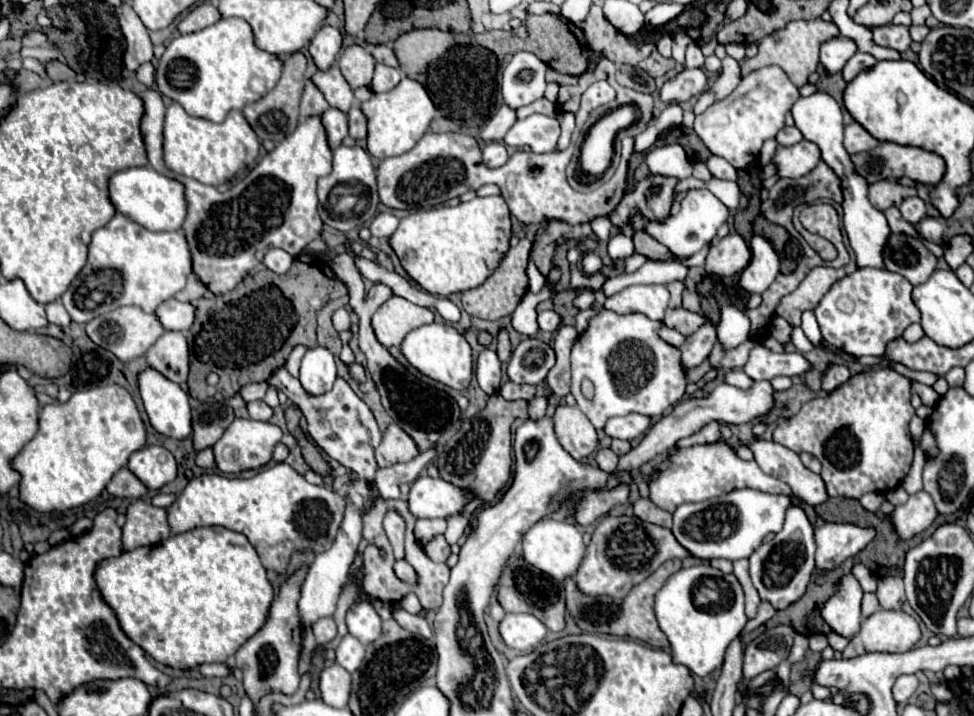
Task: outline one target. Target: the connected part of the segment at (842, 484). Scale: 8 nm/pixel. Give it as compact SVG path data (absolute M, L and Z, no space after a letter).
M891 368L867 370L851 376L849 382L845 382L845 386L839 386L825 398L817 398L803 404L803 408L795 416L783 420L775 428L773 440L797 454L801 452L815 454L823 466L821 476L829 496L859 498L865 492L889 492L897 488L907 476L913 462L913 442L909 436L911 416L913 416L913 406L911 406L909 378L897 374Z

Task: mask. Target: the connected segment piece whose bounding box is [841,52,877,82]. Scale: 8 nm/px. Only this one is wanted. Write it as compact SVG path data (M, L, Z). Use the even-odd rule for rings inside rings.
M855 52L851 58L849 58L849 62L845 64L845 68L843 68L843 78L845 78L845 82L851 82L861 70L867 70L867 68L873 68L877 64L877 60L871 56L871 54L865 54L865 52Z

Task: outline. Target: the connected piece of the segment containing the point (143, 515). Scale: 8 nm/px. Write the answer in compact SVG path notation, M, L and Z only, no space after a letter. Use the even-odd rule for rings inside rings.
M135 500L127 506L125 512L125 526L123 526L123 550L135 550L139 546L155 546L161 540L167 540L171 536L169 524L167 524L167 510L157 508L147 500Z

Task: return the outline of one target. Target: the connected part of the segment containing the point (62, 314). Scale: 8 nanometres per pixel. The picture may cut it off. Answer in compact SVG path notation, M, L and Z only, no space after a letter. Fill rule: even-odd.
M49 302L49 304L45 304L45 312L47 312L47 320L51 324L59 324L59 326L69 326L71 324L71 318L69 318L69 314L63 308L61 302Z

